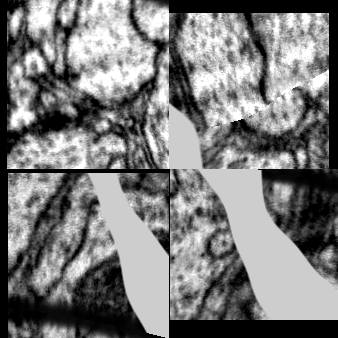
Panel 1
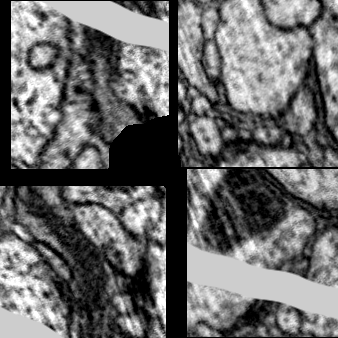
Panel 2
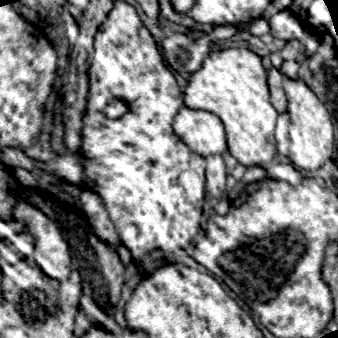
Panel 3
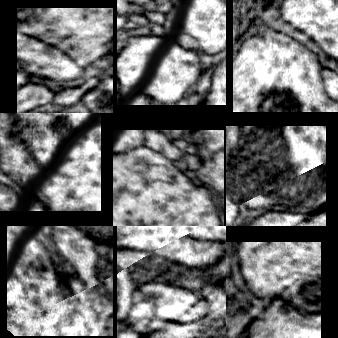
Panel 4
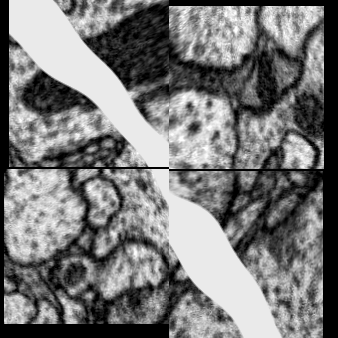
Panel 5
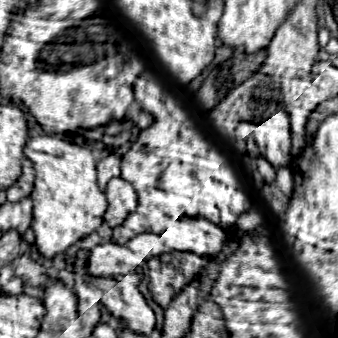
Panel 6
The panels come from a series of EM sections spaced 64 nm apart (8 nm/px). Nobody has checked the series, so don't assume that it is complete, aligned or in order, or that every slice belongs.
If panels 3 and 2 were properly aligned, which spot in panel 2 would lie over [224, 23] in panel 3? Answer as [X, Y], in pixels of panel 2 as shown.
[268, 146]

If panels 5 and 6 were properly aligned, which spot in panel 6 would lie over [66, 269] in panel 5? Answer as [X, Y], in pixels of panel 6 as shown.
[86, 260]

